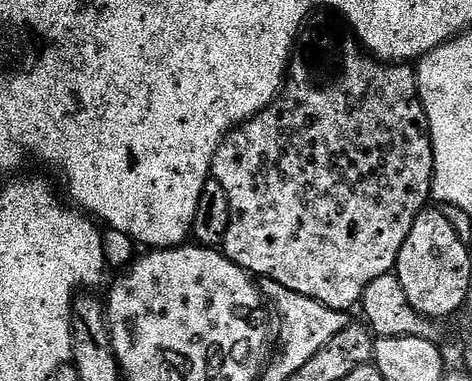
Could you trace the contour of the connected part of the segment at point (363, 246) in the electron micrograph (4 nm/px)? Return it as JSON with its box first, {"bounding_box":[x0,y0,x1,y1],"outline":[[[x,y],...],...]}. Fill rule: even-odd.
{"bounding_box":[211,25,436,311],"outline":[[[311,25],[301,32],[292,50],[280,96],[258,116],[233,129],[224,138],[220,150],[212,160],[211,176],[222,187],[222,191],[226,191],[226,199],[230,199],[230,227],[222,246],[224,256],[229,257],[239,269],[253,278],[269,277],[273,286],[289,289],[331,309],[352,311],[355,305],[357,308],[363,302],[366,287],[370,287],[374,279],[395,270],[402,243],[406,243],[406,235],[410,235],[414,219],[429,204],[432,196],[432,173],[436,169],[432,154],[432,136],[428,133],[428,117],[424,114],[424,105],[420,101],[415,72],[407,64],[381,63],[366,55],[347,28]]]}

